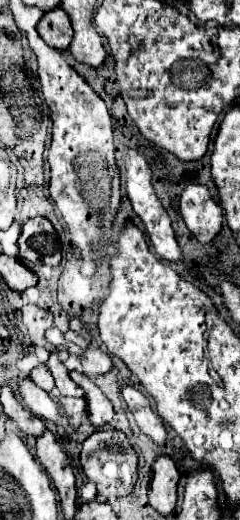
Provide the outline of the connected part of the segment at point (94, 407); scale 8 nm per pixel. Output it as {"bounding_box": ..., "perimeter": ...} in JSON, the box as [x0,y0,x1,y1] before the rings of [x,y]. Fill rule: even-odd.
{"bounding_box":[70,372,114,426],"perimeter":[[[70,372],[70,378],[84,390],[90,422],[94,426],[110,424],[110,420],[114,418],[114,408],[112,408],[112,402],[102,394],[102,390],[88,376],[84,376],[80,372]]]}

